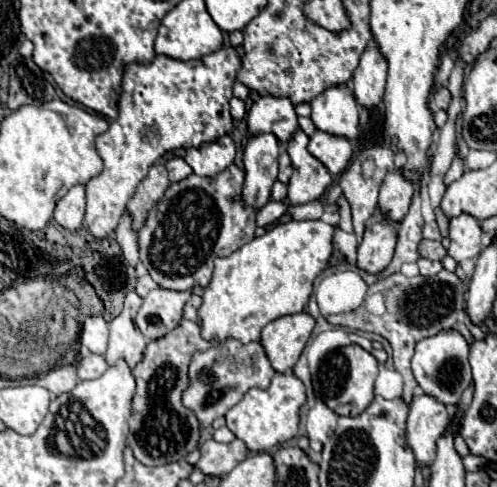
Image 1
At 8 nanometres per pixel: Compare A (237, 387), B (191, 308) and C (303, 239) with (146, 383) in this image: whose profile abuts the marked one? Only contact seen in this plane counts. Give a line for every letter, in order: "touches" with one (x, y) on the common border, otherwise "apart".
A: touches (187, 386)
B: touches (192, 321)
C: touches (203, 336)

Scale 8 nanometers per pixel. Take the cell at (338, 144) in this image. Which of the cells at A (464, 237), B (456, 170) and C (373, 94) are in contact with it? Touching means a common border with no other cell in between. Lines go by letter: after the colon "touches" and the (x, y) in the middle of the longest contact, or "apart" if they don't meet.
A: apart
B: apart
C: apart

